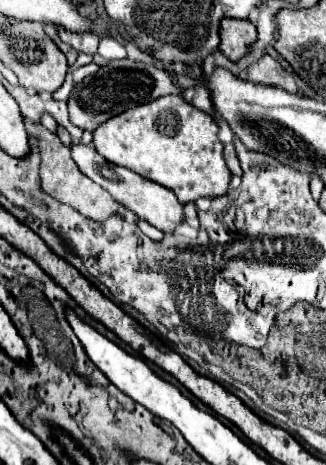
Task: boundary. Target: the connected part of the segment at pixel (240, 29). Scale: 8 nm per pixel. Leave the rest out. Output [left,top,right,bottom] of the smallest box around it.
[220,20,258,62]

